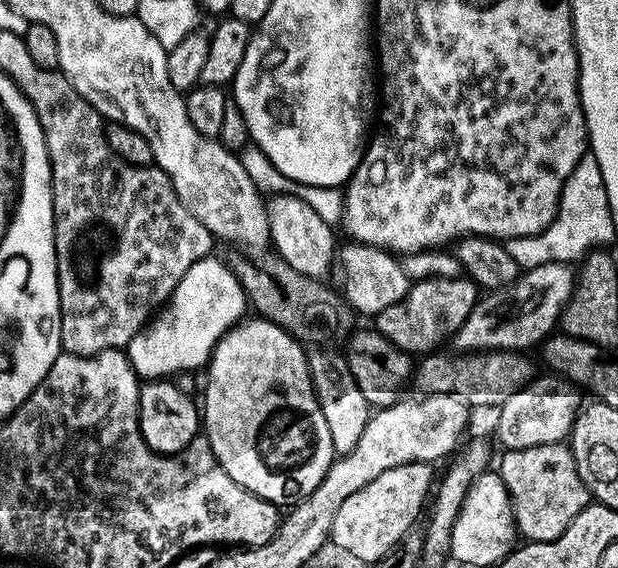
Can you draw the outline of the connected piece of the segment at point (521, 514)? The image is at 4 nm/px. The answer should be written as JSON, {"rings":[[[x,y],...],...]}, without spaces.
{"rings":[[[566,442],[537,445],[524,451],[504,450],[502,454],[497,459],[497,470],[511,499],[514,526],[519,526],[524,540],[544,543],[561,537],[573,517],[593,502],[591,490],[584,487]]]}

